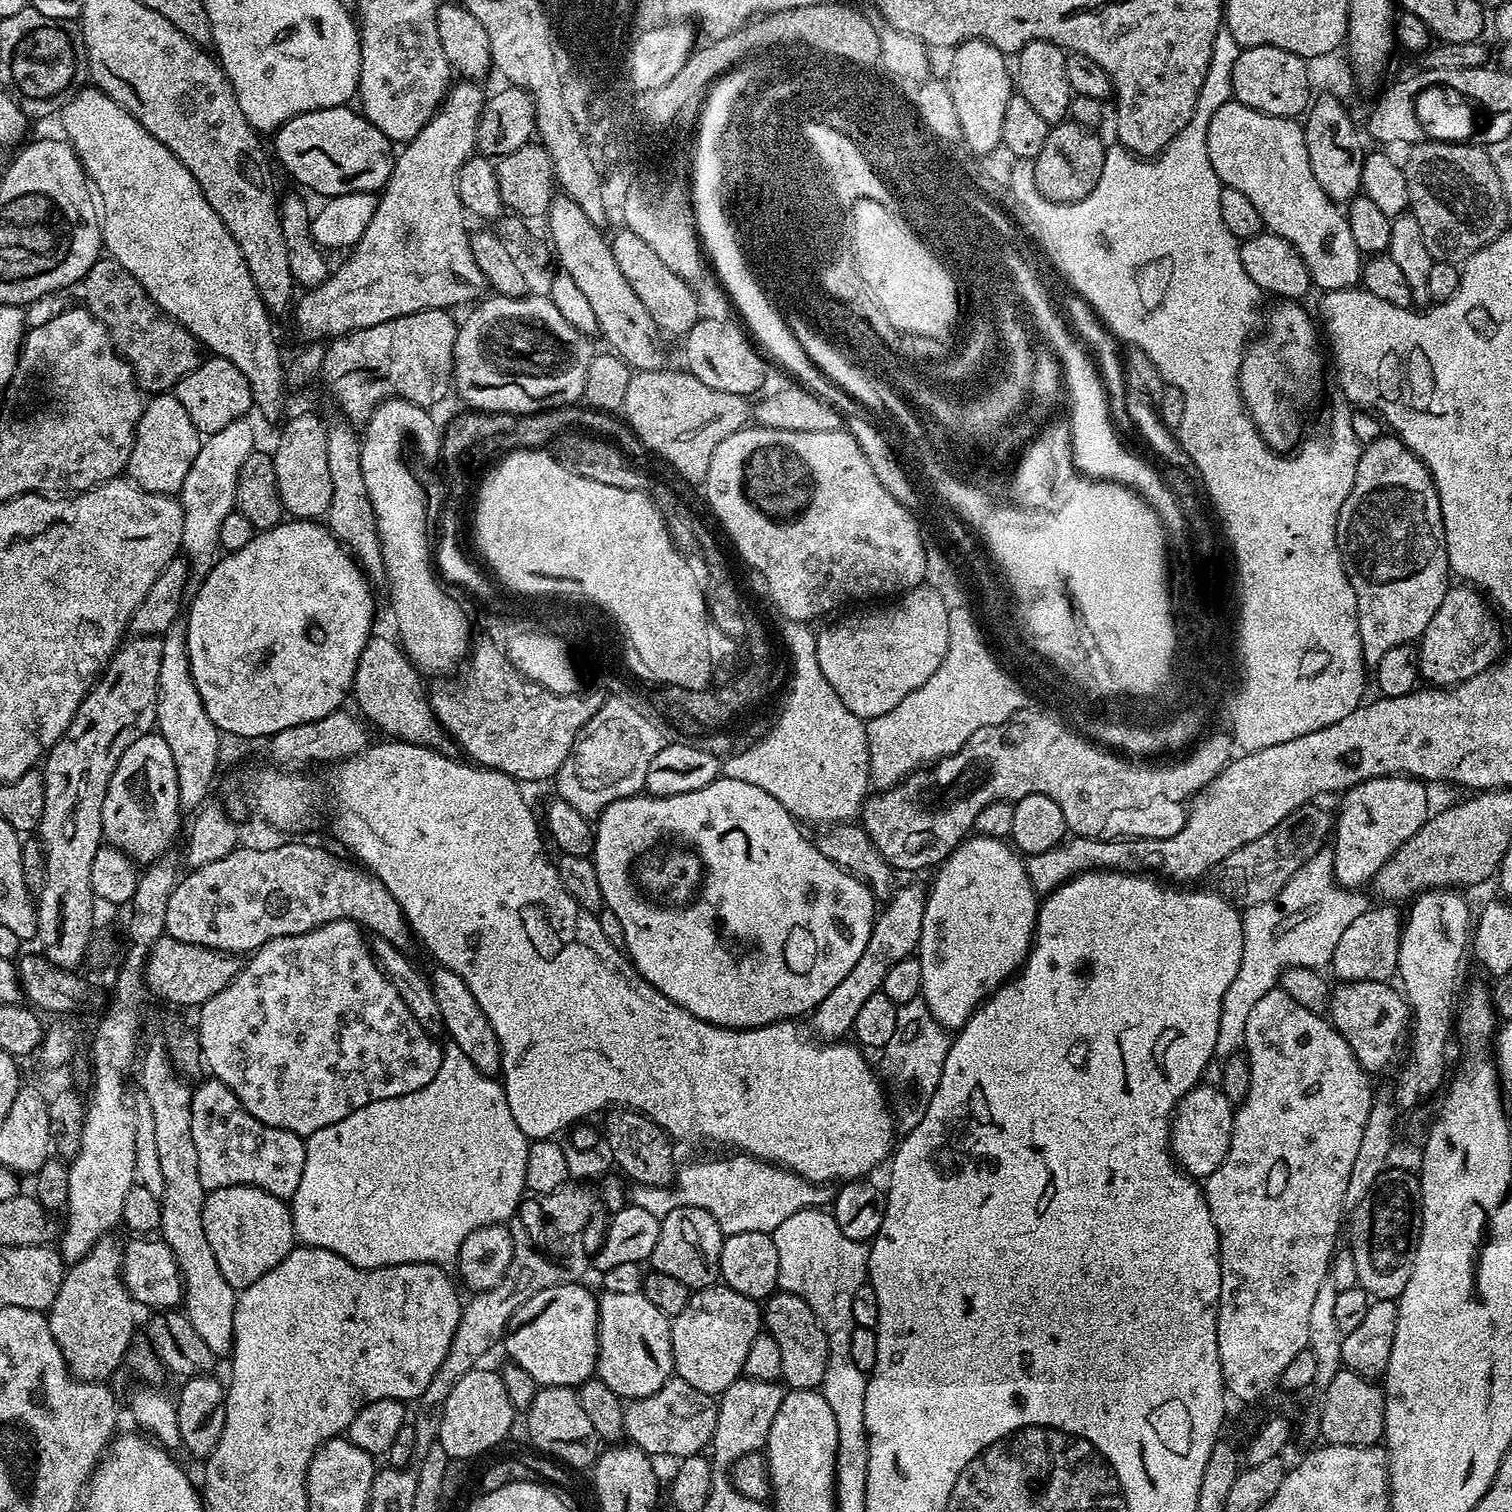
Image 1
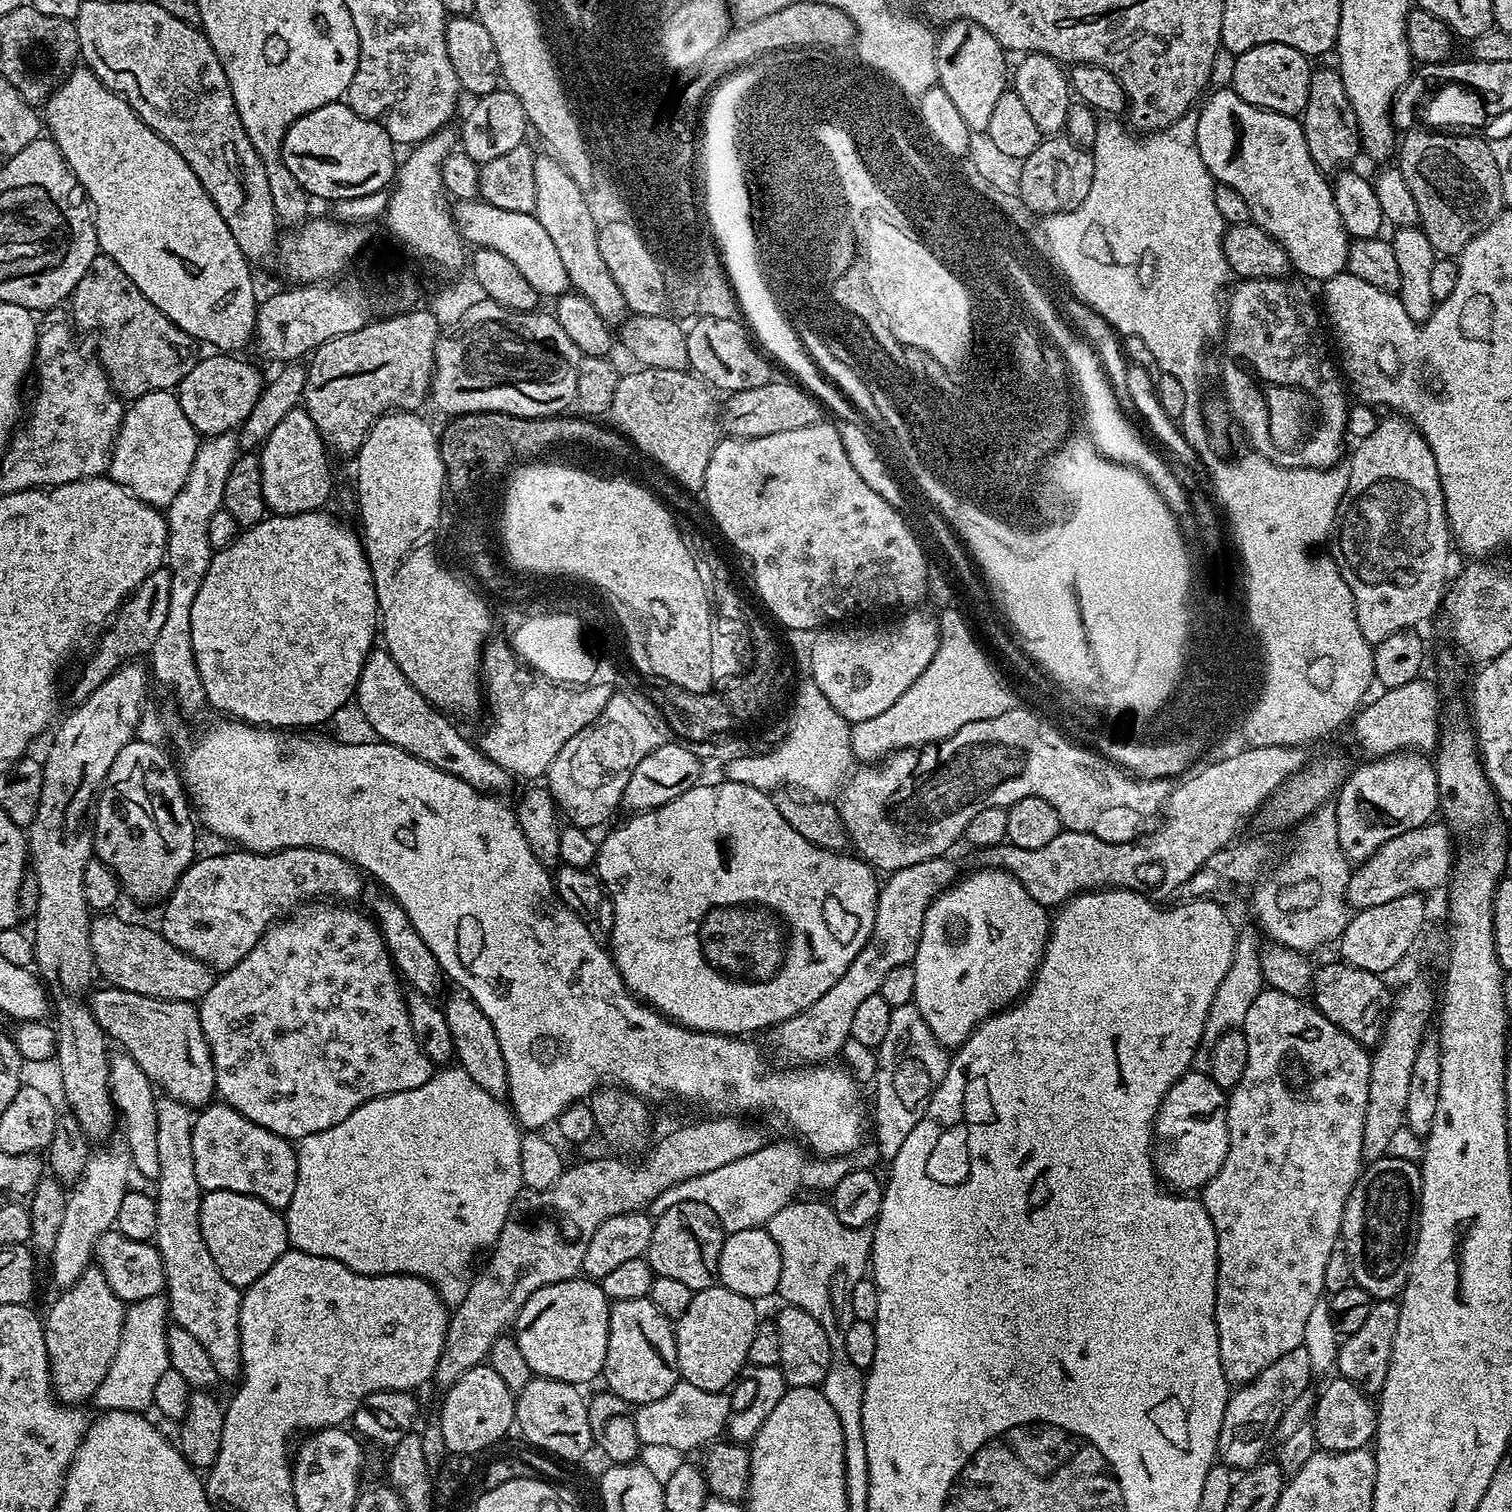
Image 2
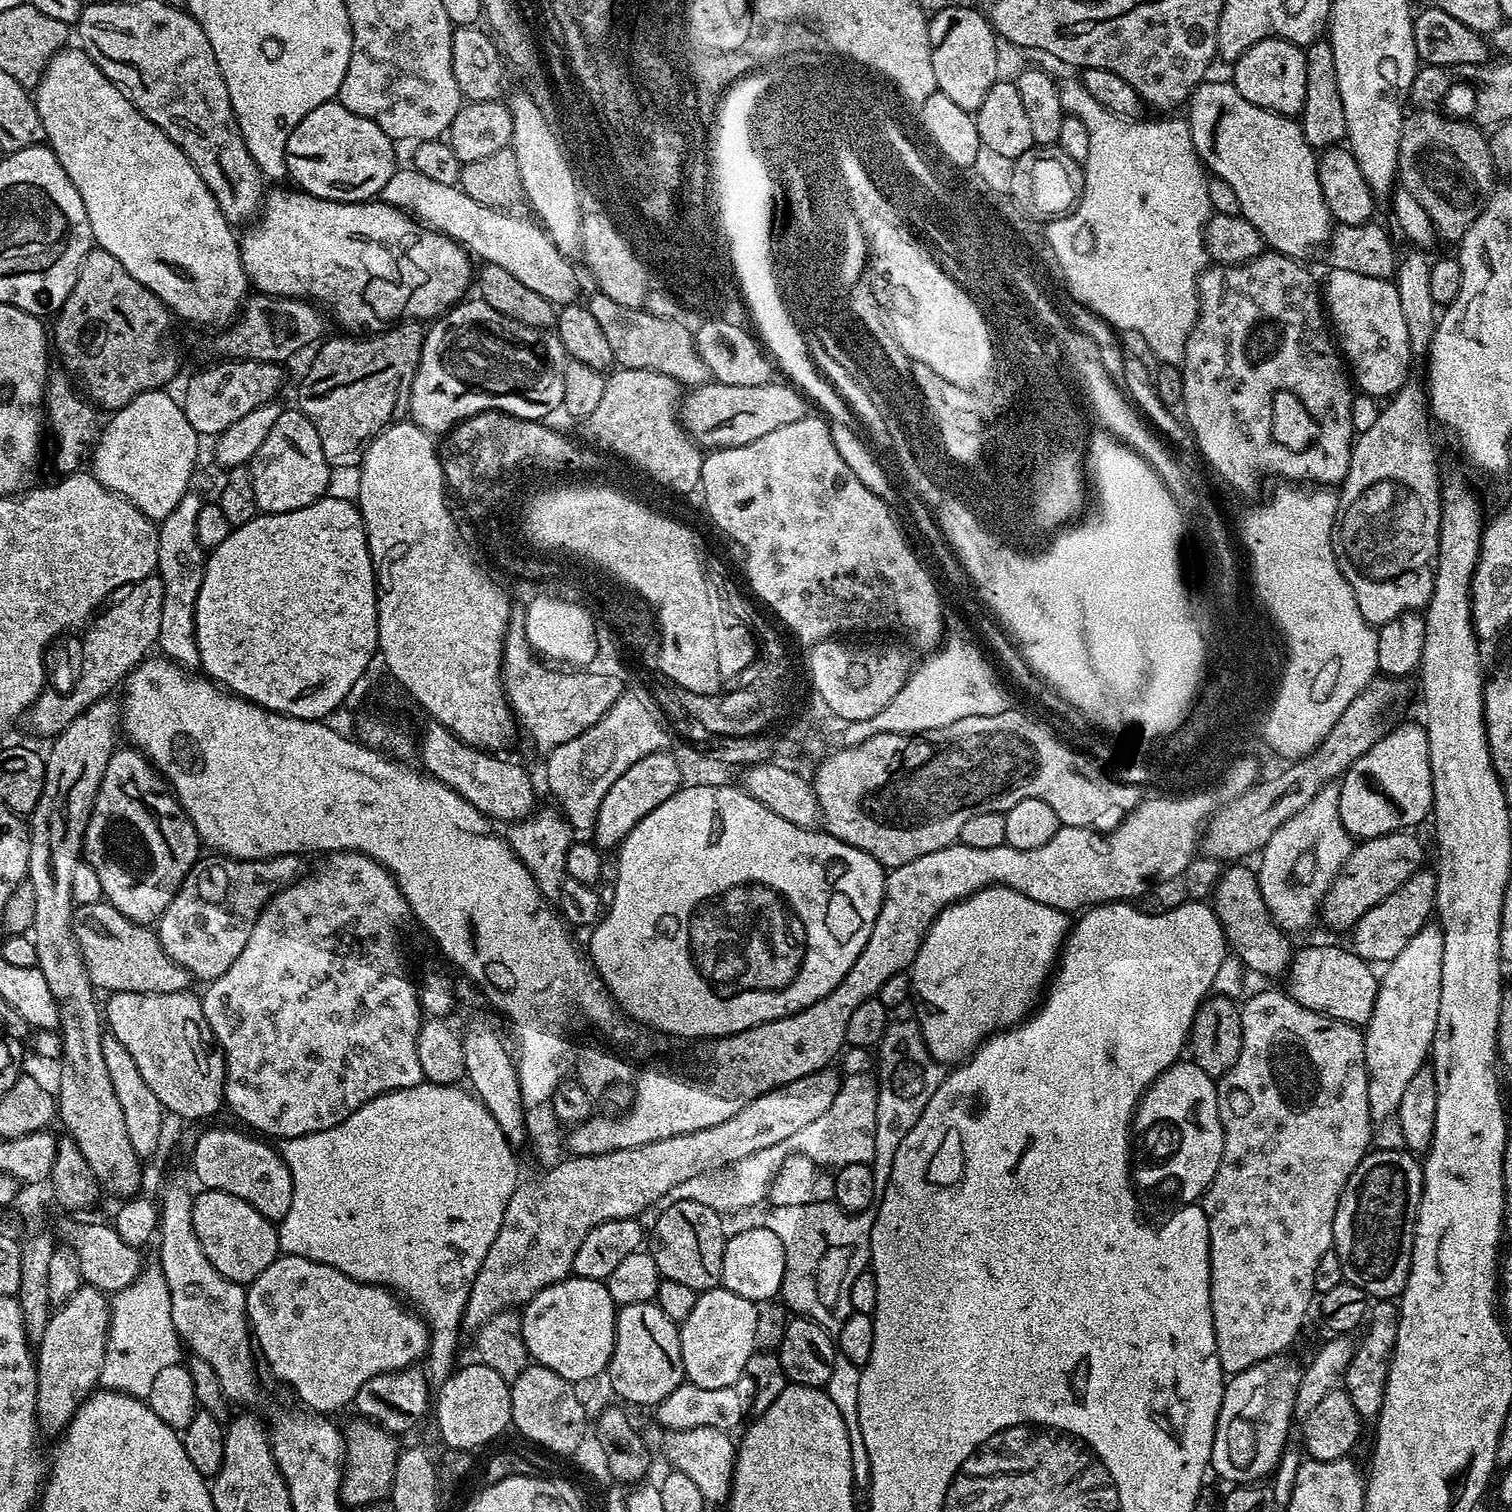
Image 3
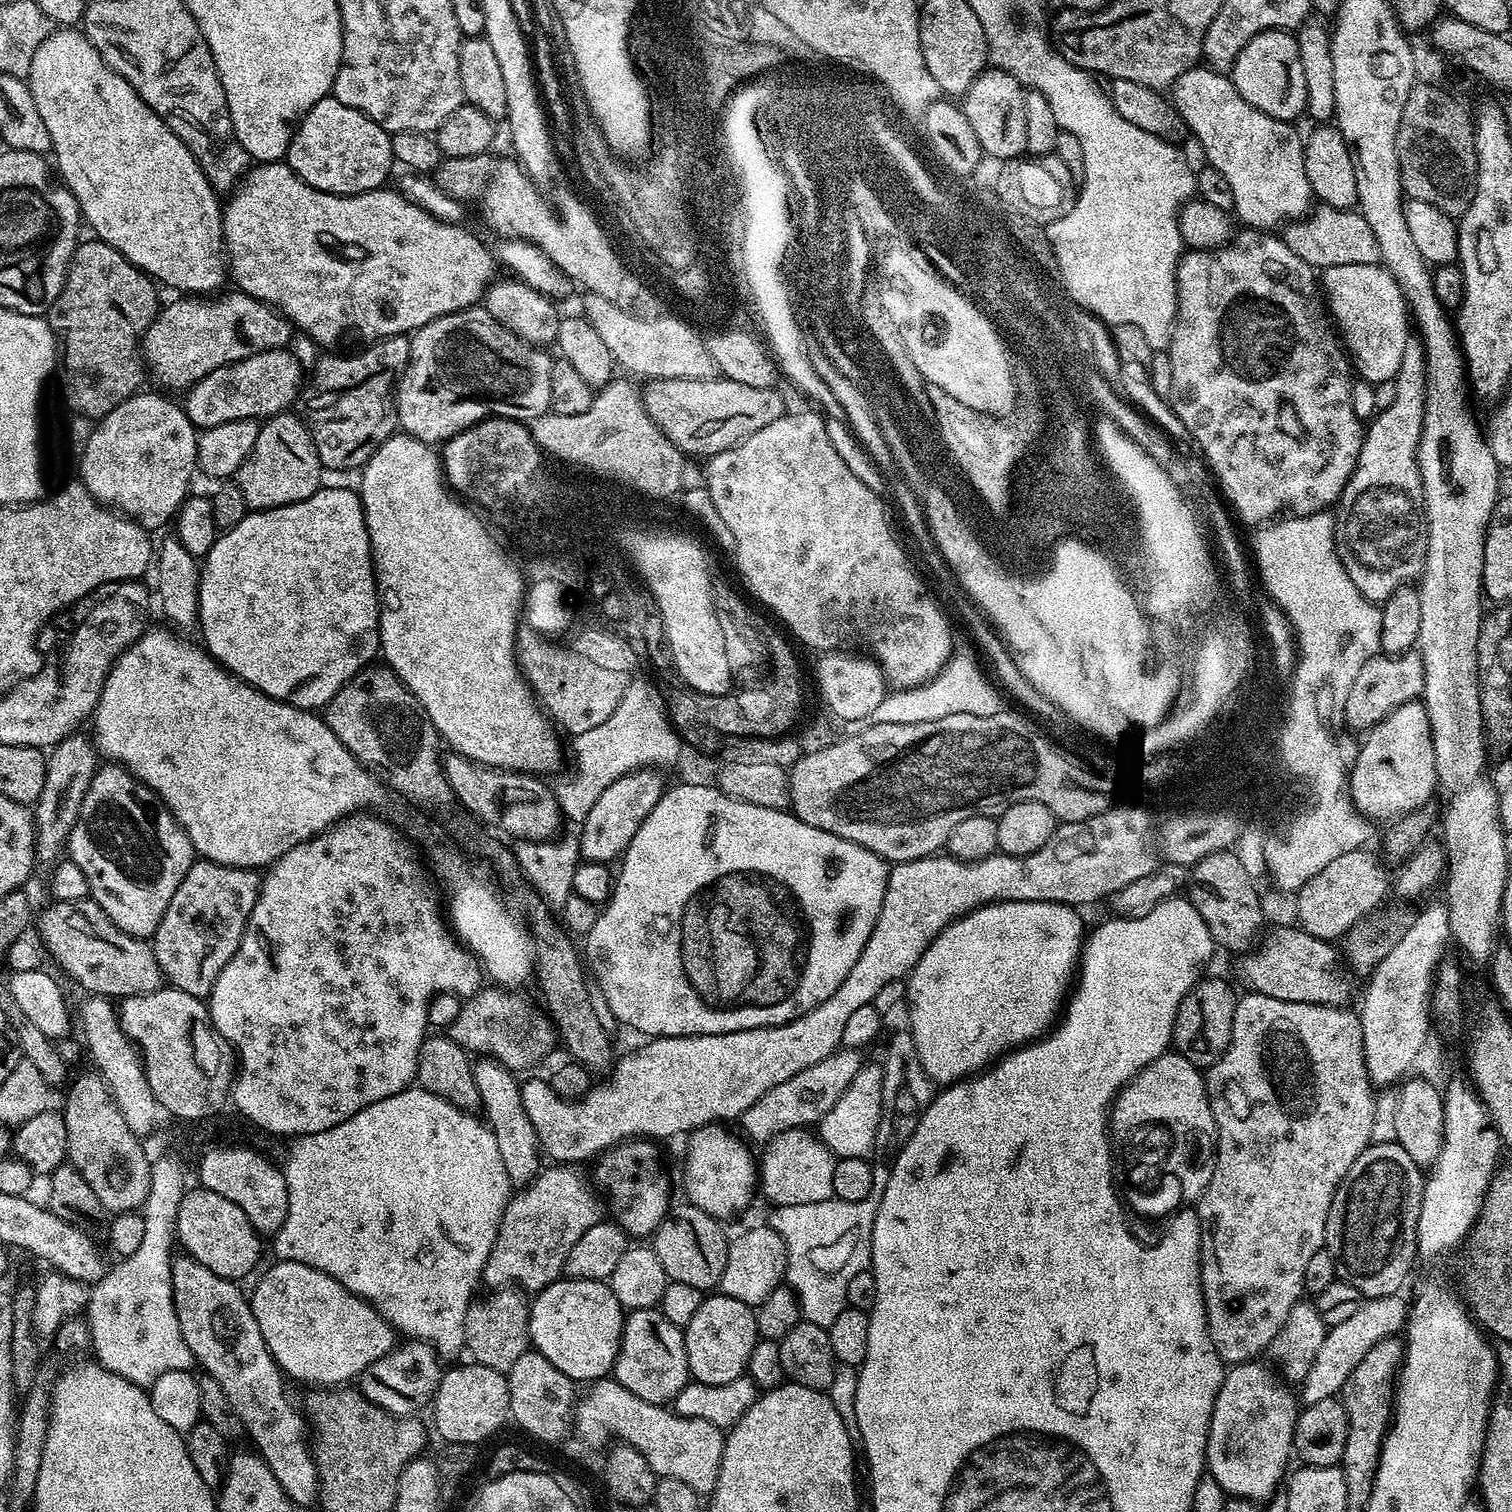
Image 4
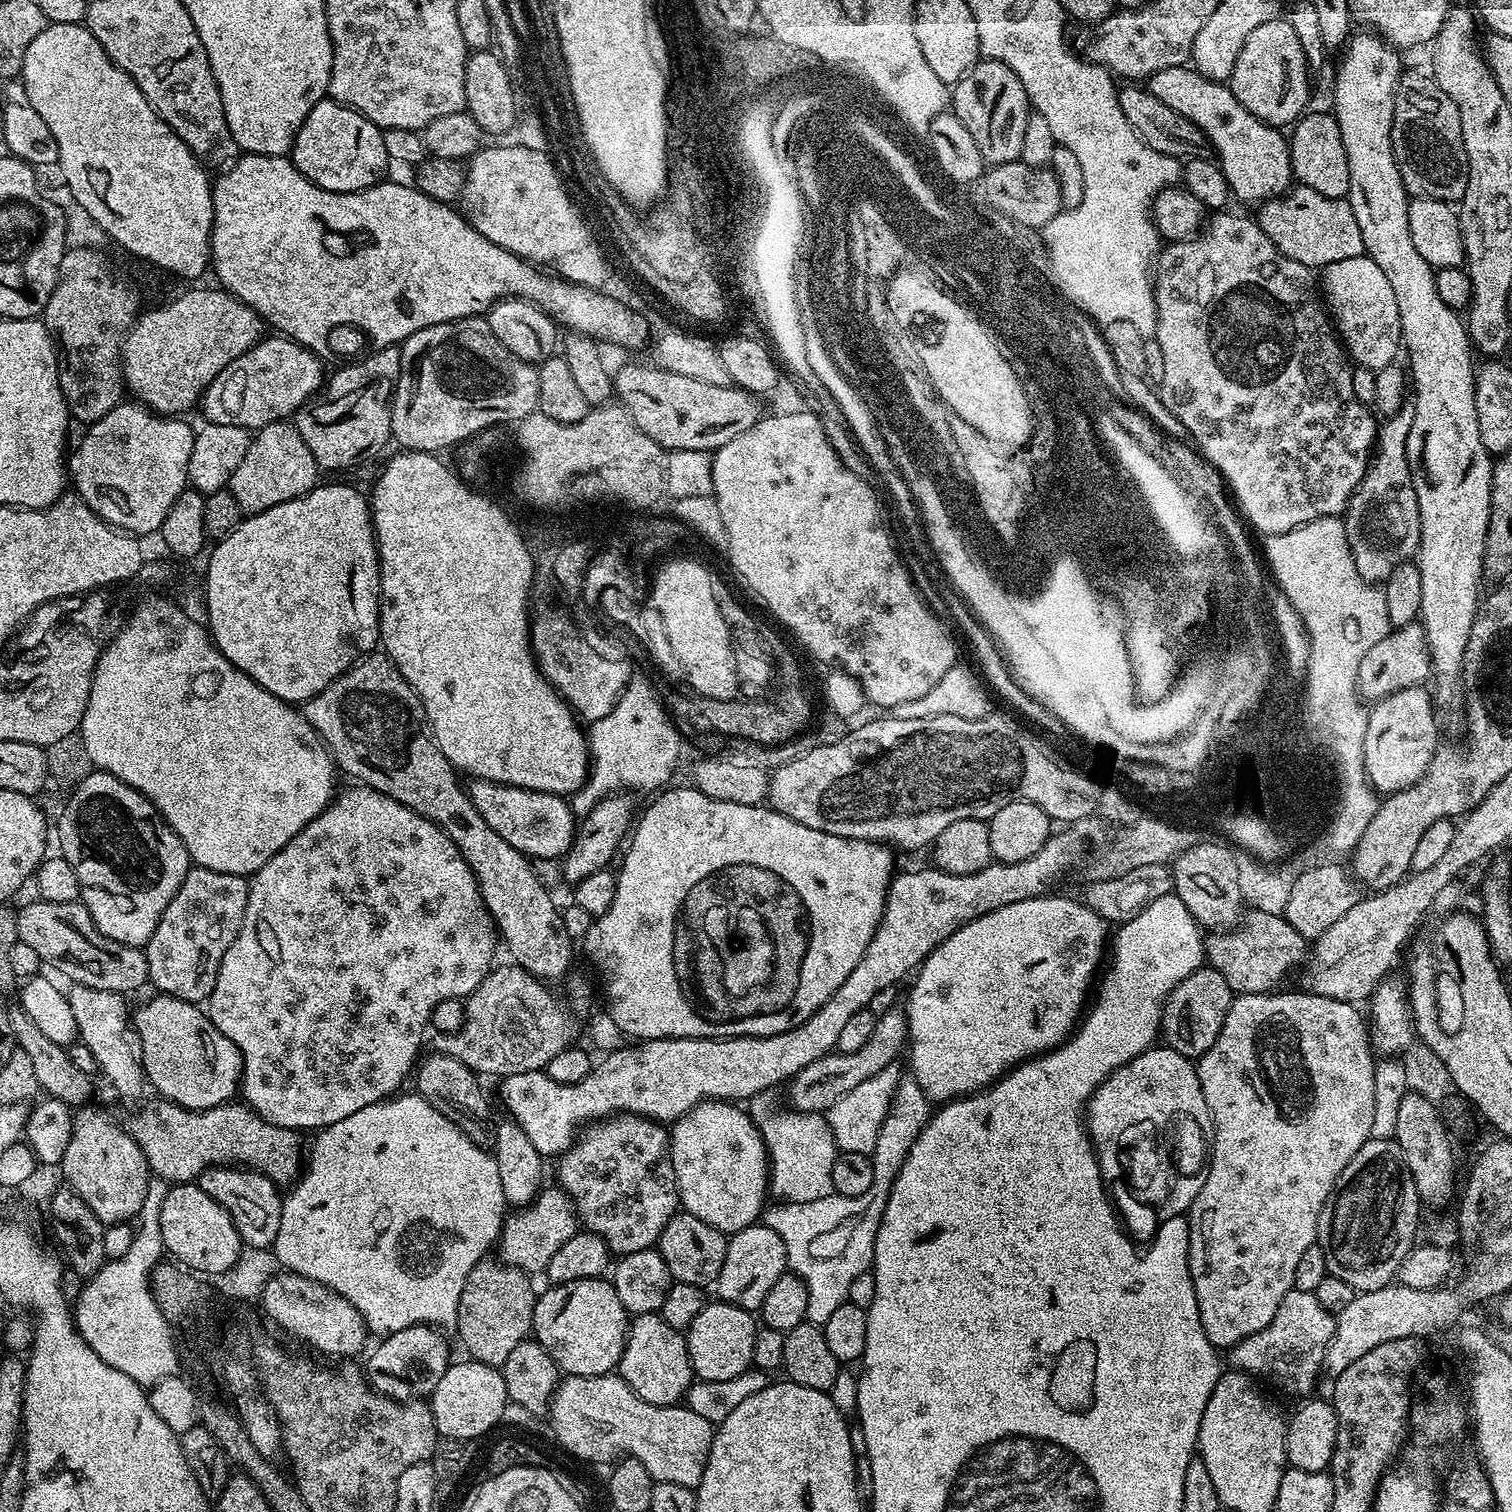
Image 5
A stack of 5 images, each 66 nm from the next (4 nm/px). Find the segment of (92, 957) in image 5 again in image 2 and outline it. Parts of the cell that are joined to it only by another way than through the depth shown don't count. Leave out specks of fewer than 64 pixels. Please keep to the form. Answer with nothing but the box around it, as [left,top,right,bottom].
[92,914,213,1002]

